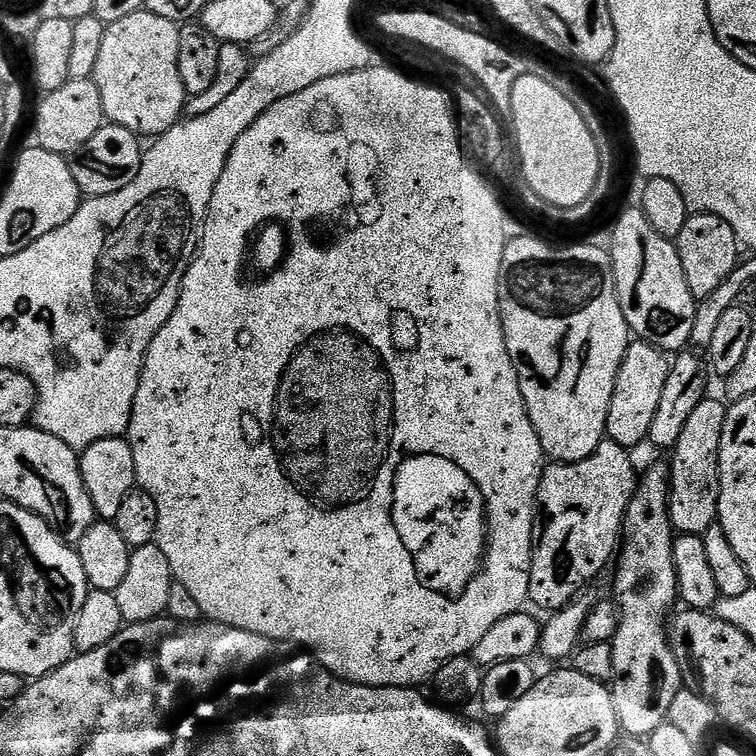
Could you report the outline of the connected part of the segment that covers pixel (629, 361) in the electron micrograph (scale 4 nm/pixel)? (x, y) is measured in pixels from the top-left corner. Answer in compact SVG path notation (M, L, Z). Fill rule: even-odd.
M629 343L626 358L618 370L614 394L610 398L607 439L629 450L636 450L640 443L643 445L647 441L650 422L654 422L658 402L662 402L662 389L666 387L669 367L669 357L654 345Z

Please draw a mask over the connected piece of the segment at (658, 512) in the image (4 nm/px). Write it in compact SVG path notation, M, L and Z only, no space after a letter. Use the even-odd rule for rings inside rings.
M667 467L652 468L645 476L643 473L639 477L636 492L628 507L628 515L624 518L622 547L615 565L614 599L620 609L620 625L610 641L614 650L614 674L610 687L621 729L632 738L647 738L659 724L665 723L674 698L682 690L682 665L672 652L666 627L677 607L675 604L678 604L678 578L674 570L674 529L672 520L668 517L668 473Z

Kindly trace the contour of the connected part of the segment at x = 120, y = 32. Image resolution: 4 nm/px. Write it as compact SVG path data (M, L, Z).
M147 10L130 14L130 18L122 18L122 22L105 27L102 50L98 53L98 66L94 66L92 79L96 81L98 94L102 94L102 110L111 123L126 126L126 130L141 138L162 136L180 123L186 112L186 93L182 74L178 74L180 30L180 24L170 22L170 18L158 18L158 14Z

